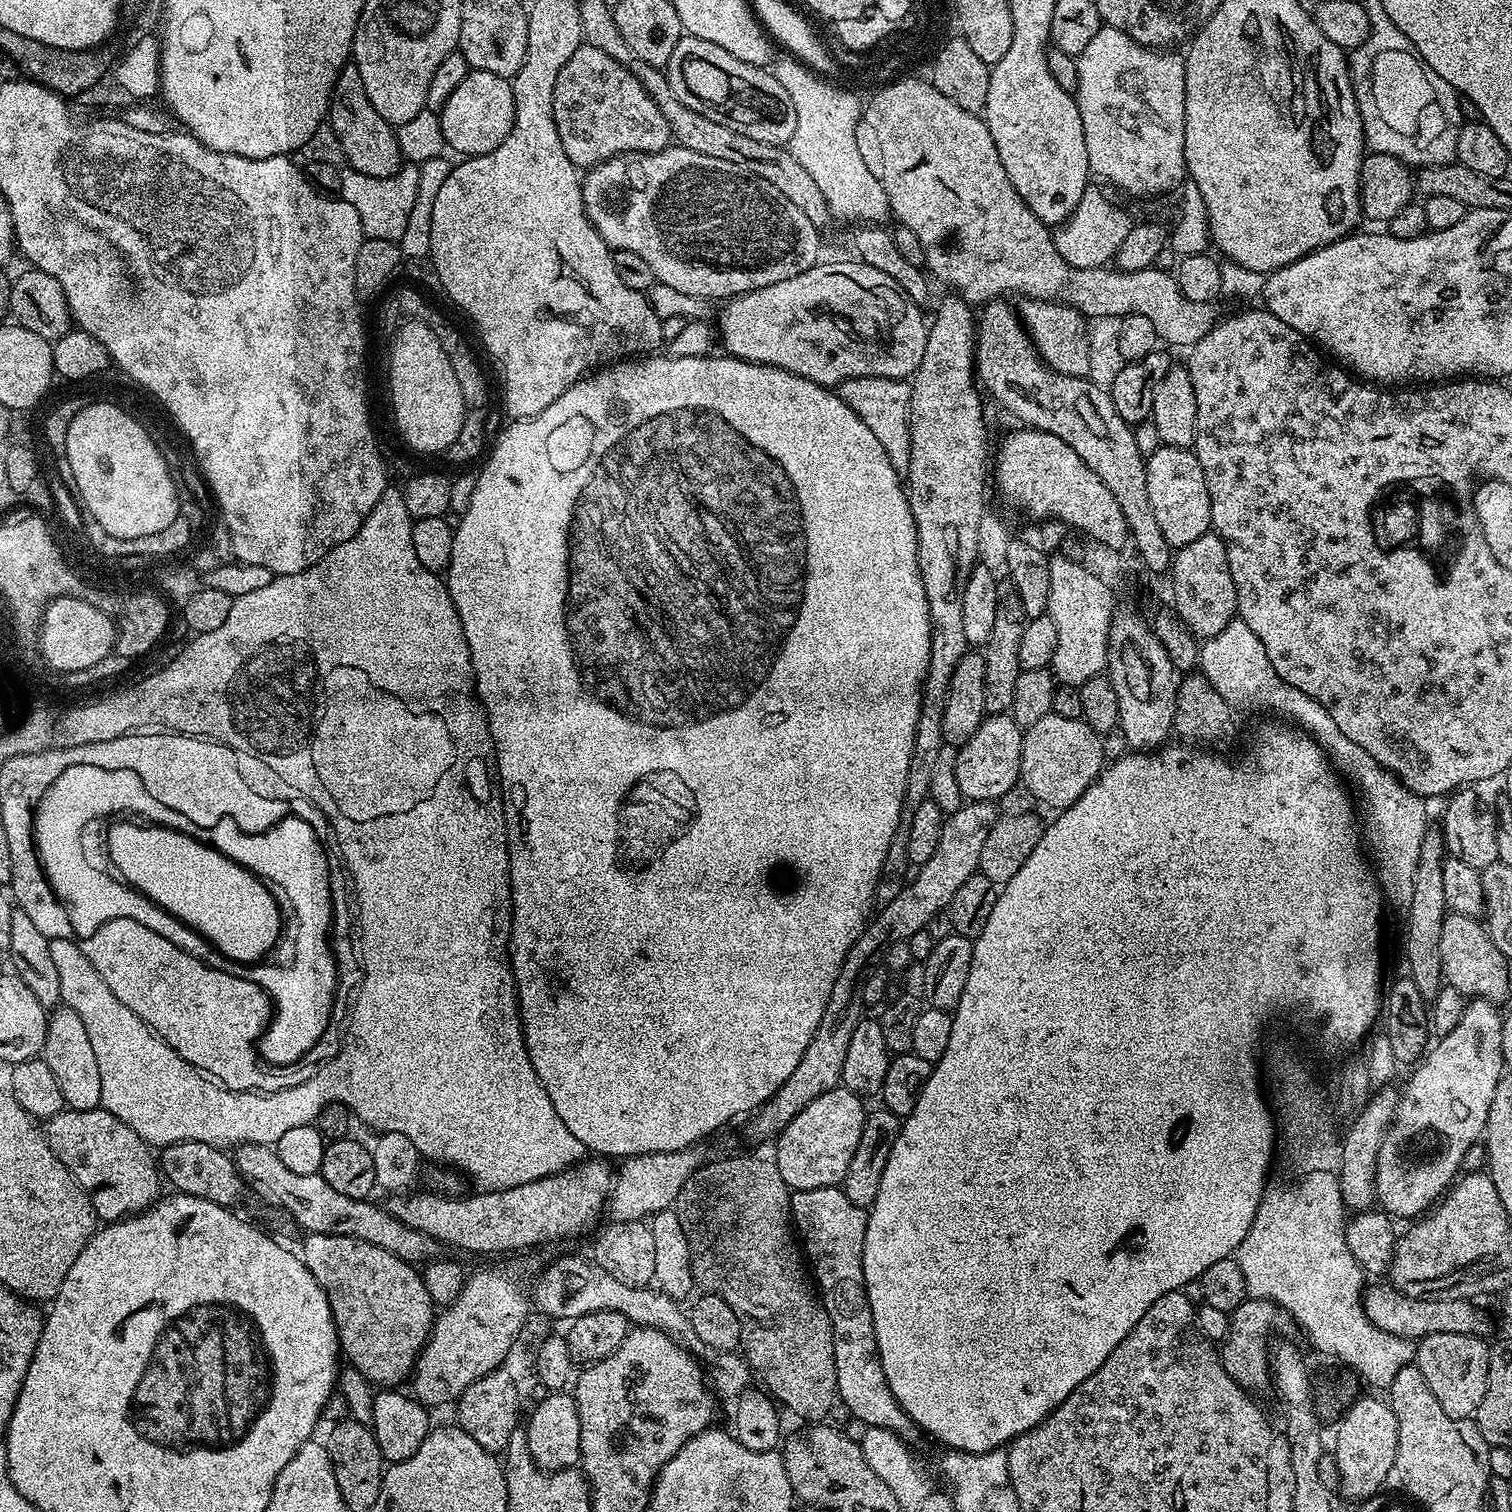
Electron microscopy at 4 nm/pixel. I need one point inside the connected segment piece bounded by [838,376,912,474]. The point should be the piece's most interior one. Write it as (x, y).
(884, 404)

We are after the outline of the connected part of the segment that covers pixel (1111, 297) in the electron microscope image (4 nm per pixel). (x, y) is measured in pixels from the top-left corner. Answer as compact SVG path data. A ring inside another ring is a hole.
M917 83L890 88L887 103L861 115L856 127L858 154L862 154L862 162L866 162L868 169L884 187L891 215L897 216L903 227L914 230L914 238L922 242L927 271L948 287L945 289L973 306L983 306L993 298L1008 294L1004 292L1021 292L1021 297L1029 300L1069 304L1088 318L1141 316L1154 326L1165 345L1191 346L1210 334L1218 322L1213 305L1209 302L1190 302L1190 298L1180 292L1171 271L1163 272L1159 266L1124 272L1110 266L1075 268L1067 264L1062 254L1058 254L1049 225L1042 223L1030 206L1022 202L1018 190L1014 190L1006 174L1006 166L1002 166L1002 158L998 158L988 125L977 113L962 110L954 106L946 94L933 92L924 84Z

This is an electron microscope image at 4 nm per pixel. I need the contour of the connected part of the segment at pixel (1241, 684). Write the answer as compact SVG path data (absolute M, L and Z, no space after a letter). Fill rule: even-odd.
M1234 618L1227 624L1226 629L1219 631L1218 634L1209 637L1203 641L1198 652L1198 666L1201 673L1214 686L1216 691L1229 704L1242 706L1252 706L1254 708L1270 708L1279 710L1279 712L1290 718L1292 721L1300 724L1305 733L1308 733L1313 739L1319 743L1320 747L1327 753L1337 771L1343 774L1347 780L1356 779L1358 788L1362 796L1362 800L1366 806L1371 824L1376 827L1376 844L1380 848L1380 872L1378 868L1378 880L1381 891L1385 895L1385 899L1389 905L1396 906L1401 912L1406 912L1412 907L1414 896L1414 882L1416 881L1417 870L1420 863L1422 838L1428 831L1428 808L1427 801L1405 787L1399 779L1387 768L1383 768L1374 761L1363 750L1362 746L1358 746L1338 729L1334 723L1334 718L1330 716L1321 706L1320 703L1314 701L1308 695L1302 693L1294 686L1290 686L1282 677L1274 670L1274 666L1270 663L1270 658L1266 655L1266 648L1257 637L1253 630L1239 618Z

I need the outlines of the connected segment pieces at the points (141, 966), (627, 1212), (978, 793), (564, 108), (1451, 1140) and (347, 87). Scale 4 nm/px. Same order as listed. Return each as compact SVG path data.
M116 920L116 924L108 924L104 932L96 932L96 936L84 944L82 954L86 954L90 966L102 974L106 986L112 984L108 976L120 976L120 984L128 984L128 988L124 988L128 996L120 992L120 984L116 984L114 990L122 1006L130 1006L130 1010L149 1024L182 1059L224 1087L250 1092L297 1083L298 1076L292 1068L268 1072L264 1064L252 1064L252 1044L248 1044L248 1040L252 1040L252 1028L248 1028L248 996L252 996L252 984L200 968L196 960L188 960L184 952L176 952L172 944L164 944L160 936L152 936L148 928L132 924L132 920Z
M693 1146L674 1150L673 1152L655 1152L654 1154L642 1154L630 1156L623 1161L624 1164L614 1176L612 1194L606 1205L607 1215L611 1223L634 1222L644 1220L671 1209L675 1205L682 1186L705 1163L703 1147Z
M988 714L972 737L959 745L954 766L954 778L958 778L958 790L965 801L999 801L1012 787L1021 783L1022 746L1024 732L1008 714Z
M585 42L570 54L570 62L562 66L558 82L554 82L554 126L558 126L558 138L562 138L566 158L570 158L570 162L580 170L626 152L660 152L674 140L662 111L631 69Z
M1469 999L1465 1003L1462 1018L1458 1018L1458 1026L1454 1026L1450 1034L1439 1037L1429 1047L1422 1062L1411 1069L1412 1077L1409 1078L1404 1092L1402 1088L1399 1093L1396 1117L1384 1133L1376 1159L1375 1199L1389 1216L1416 1218L1425 1210L1431 1209L1457 1179L1462 1156L1466 1150L1485 1135L1490 1102L1494 1102L1494 1090L1506 1071L1502 1054L1504 1022L1500 1011L1497 1005L1488 1000Z
M351 62L345 63L344 69L339 72L335 84L330 89L327 119L330 124L332 120L332 128L336 131L336 140L340 143L345 158L348 159L346 164L349 169L372 175L374 178L386 178L388 175L394 175L402 167L396 128L388 124L386 118L382 118L382 114L378 114L378 110L374 110L370 98L366 98L366 86L362 86L362 74L358 74L356 65Z

